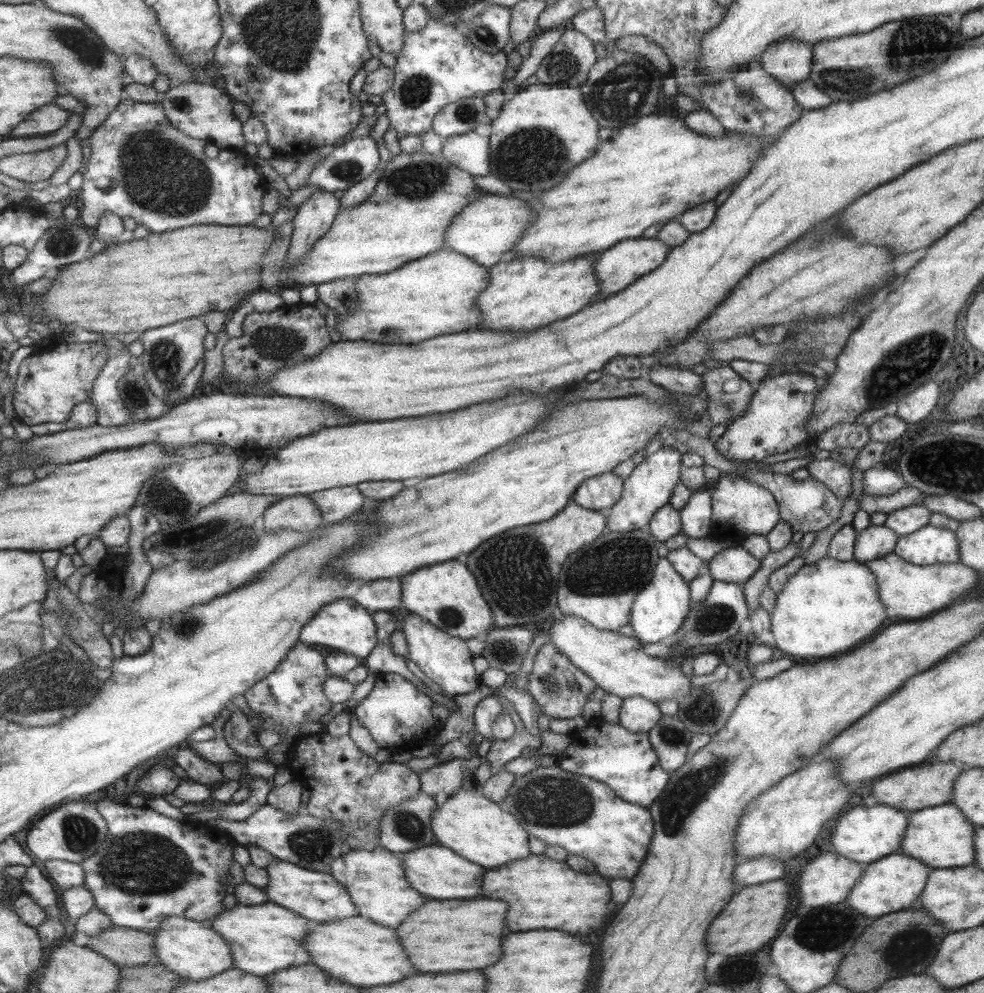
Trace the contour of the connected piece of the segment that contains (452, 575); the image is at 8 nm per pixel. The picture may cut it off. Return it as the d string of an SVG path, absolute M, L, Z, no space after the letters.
M448 562L432 568L422 568L420 572L412 572L412 576L404 576L404 602L411 613L423 616L437 628L452 635L470 640L485 637L496 628L496 615L488 598L482 592L482 584L476 574L464 562Z

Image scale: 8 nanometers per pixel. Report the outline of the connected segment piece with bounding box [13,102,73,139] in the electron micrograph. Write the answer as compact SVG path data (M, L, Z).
M57 102L46 105L32 113L28 120L15 128L13 135L16 139L32 139L50 135L64 128L72 115L72 111Z

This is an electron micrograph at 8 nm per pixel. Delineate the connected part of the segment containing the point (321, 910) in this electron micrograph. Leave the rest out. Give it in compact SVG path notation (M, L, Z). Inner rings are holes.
M277 859L267 868L272 876L268 894L272 901L291 908L316 923L360 916L360 908L349 888L333 873L316 871L292 861Z

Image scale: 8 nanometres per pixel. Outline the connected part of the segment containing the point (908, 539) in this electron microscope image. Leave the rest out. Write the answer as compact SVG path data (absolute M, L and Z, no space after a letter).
M926 525L916 532L899 536L894 554L920 566L960 562L956 533L948 528Z

